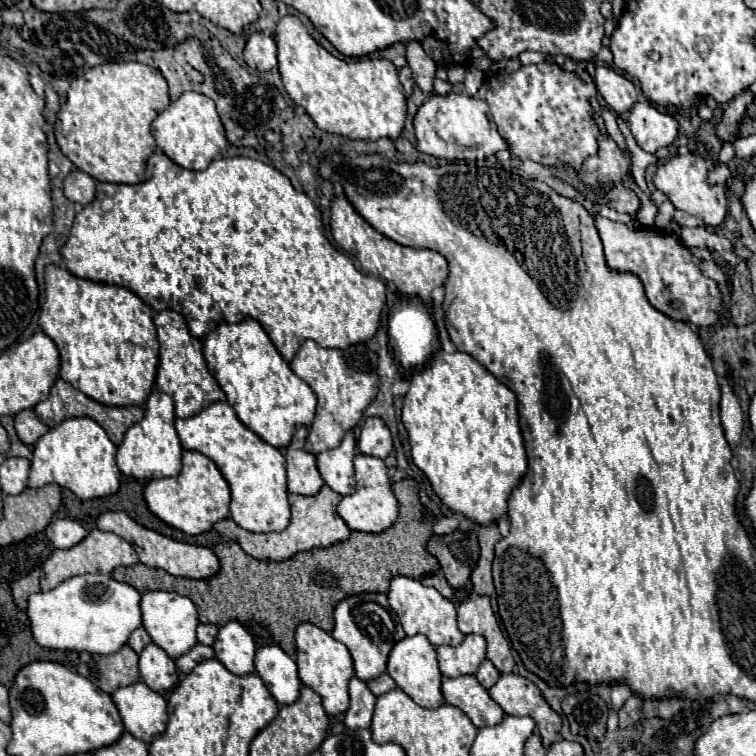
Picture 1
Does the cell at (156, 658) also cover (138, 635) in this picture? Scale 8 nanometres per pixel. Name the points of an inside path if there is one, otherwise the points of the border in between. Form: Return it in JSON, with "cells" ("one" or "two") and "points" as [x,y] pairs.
{"cells":"two","points":[[138,654],[151,642]]}

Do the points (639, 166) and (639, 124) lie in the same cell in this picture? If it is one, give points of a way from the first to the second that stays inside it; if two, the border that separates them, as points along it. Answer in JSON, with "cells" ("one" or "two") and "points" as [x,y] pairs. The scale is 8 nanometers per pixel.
{"cells":"two","points":[[625,117],[637,145],[643,151],[655,154]]}

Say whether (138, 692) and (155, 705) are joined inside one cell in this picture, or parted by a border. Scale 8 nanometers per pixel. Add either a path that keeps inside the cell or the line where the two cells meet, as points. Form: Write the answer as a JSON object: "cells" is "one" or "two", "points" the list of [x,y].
{"cells":"one","points":[[151,700]]}

